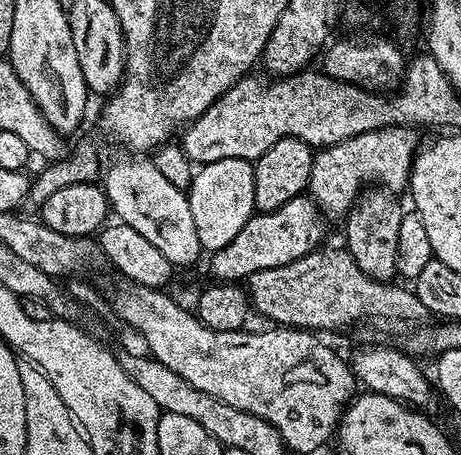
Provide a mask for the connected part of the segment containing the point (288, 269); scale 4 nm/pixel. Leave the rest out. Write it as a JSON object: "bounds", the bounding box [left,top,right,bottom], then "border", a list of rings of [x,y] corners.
{"bounds":[245,247,429,331],"border":[[[320,247],[285,267],[257,271],[247,278],[245,288],[252,310],[279,327],[323,331],[319,329],[343,329],[358,321],[426,322],[429,314],[421,299],[410,288],[395,284],[365,275],[346,248]]]}

